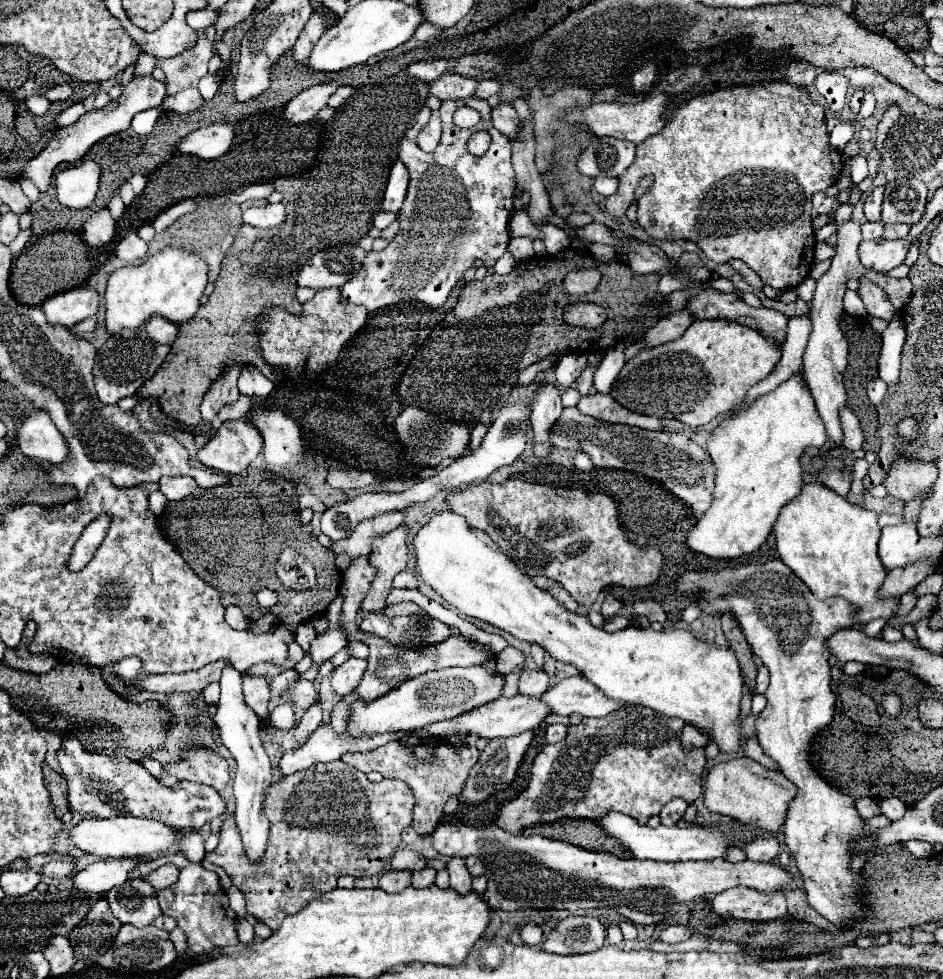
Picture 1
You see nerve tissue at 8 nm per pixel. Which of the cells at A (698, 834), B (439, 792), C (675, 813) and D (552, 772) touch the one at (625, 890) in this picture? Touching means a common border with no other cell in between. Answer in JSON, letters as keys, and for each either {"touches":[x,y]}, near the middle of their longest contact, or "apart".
{"A":{"touches":[675,861]},"B":{"touches":[437,824]},"C":"apart","D":{"touches":[505,829]}}

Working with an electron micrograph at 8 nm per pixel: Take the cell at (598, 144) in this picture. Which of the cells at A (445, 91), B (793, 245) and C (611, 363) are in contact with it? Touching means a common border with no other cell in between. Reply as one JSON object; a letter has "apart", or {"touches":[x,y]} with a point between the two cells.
{"A":"apart","B":{"touches":[632,163]},"C":"apart"}

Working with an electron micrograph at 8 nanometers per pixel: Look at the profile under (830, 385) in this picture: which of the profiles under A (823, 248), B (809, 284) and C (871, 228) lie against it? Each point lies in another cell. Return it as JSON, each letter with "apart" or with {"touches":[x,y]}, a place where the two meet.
{"A":{"touches":[835,250]},"B":{"touches":[813,293]},"C":{"touches":[860,233]}}

